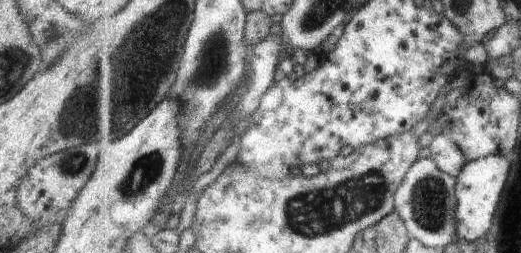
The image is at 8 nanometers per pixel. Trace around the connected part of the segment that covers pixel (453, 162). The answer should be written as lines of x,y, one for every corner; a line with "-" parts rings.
444,133
434,137
430,150
430,157
437,161
442,171
457,178
466,167
466,164
470,163
470,161
467,161
466,154
462,151
462,148

